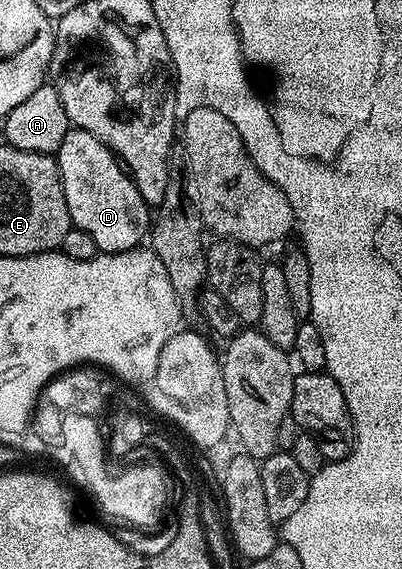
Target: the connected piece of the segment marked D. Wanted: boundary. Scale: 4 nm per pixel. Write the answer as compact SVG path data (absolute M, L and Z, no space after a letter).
M71 128L70 133L64 135L64 143L60 143L56 160L73 228L88 231L103 253L136 249L147 240L152 229L151 206L140 195L122 162L96 135Z

